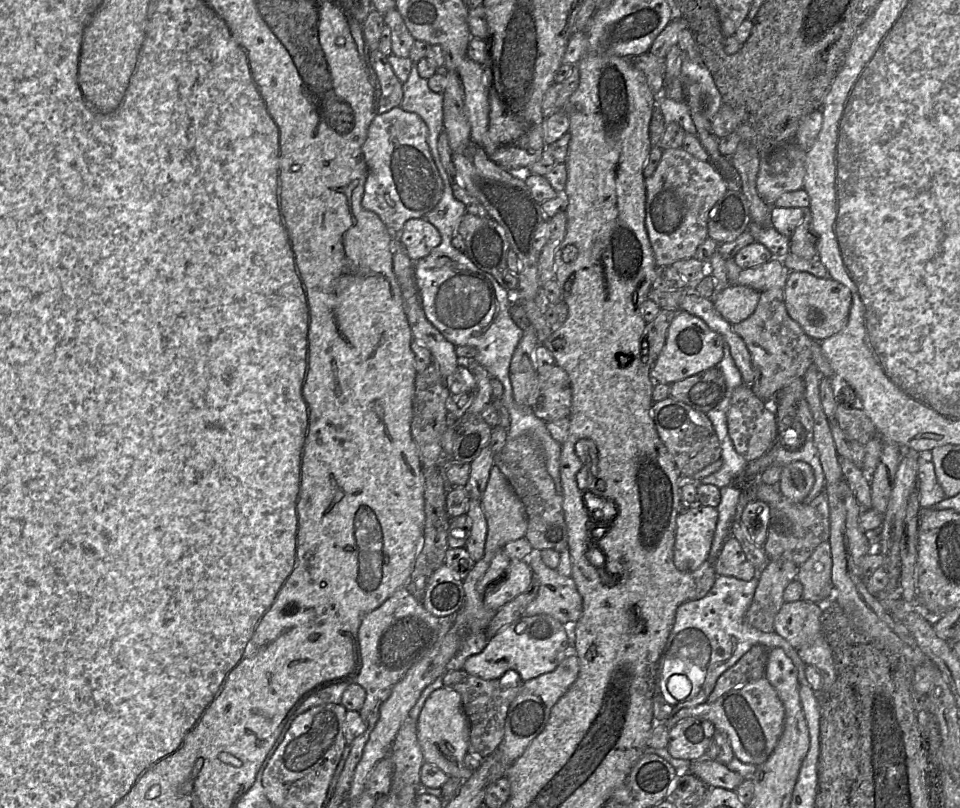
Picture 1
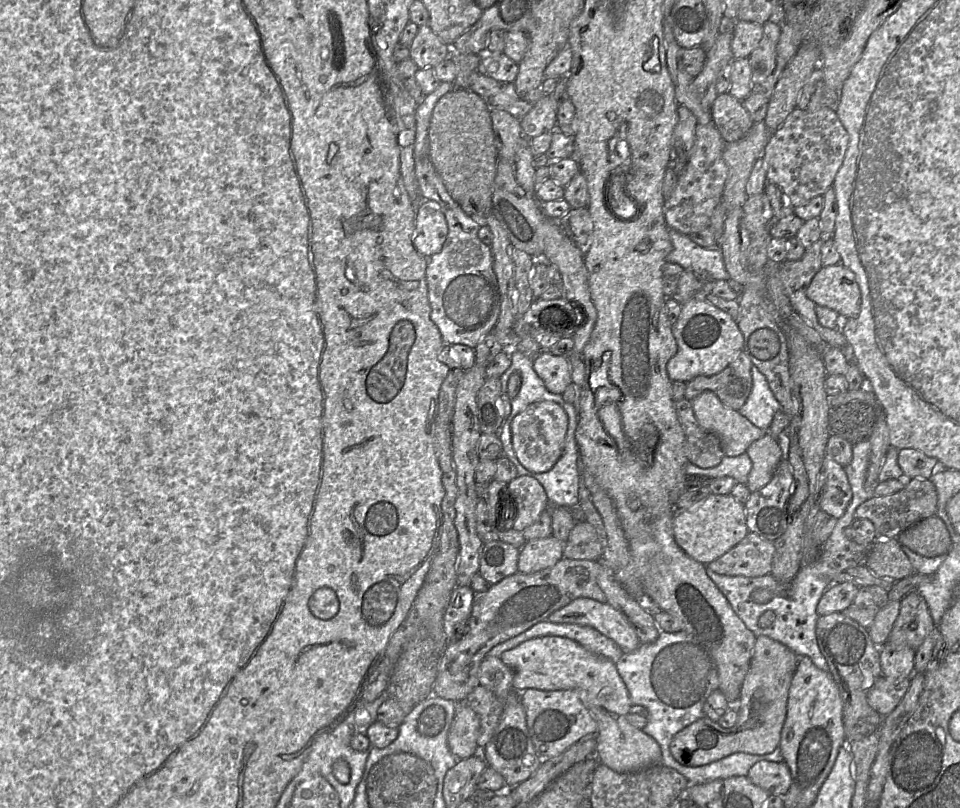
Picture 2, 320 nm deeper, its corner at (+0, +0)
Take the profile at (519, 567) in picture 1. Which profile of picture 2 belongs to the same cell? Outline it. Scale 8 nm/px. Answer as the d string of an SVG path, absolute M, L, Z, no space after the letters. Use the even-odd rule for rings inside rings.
M552 535L527 541L519 550L518 572L533 574L553 567L563 558L565 544Z

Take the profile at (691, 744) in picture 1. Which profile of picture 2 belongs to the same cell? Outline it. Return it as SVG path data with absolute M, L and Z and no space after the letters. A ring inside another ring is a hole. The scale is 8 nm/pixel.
M767 636L757 637L750 667L736 704L736 724L724 728L717 721L702 717L674 736L670 744L674 759L682 765L698 767L738 752L755 755L773 752L779 746L787 715L789 689L798 660L799 657L782 643Z

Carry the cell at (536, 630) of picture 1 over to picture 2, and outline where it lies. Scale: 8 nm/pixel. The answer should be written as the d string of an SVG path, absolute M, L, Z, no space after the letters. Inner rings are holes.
M559 636L527 640L503 652L500 659L513 671L512 685L516 692L521 693L529 688L543 691L577 690L579 692L581 701L597 721L595 757L599 763L605 764L619 773L635 772L655 764L661 764L662 753L657 741L642 729L632 726L626 719L627 714L630 713L632 702L627 687L618 673L616 663L588 651L571 639Z

